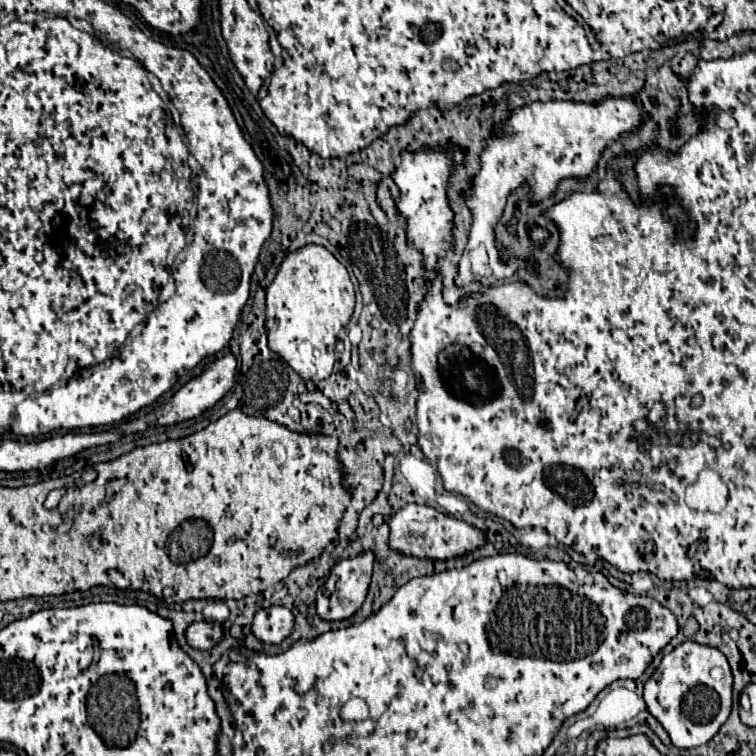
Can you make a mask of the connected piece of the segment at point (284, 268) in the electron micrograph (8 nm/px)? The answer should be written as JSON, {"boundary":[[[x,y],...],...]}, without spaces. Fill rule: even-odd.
{"boundary":[[[305,245],[293,253],[287,253],[271,285],[267,287],[267,319],[275,321],[275,331],[267,333],[268,346],[271,351],[279,353],[303,379],[315,383],[326,379],[335,365],[335,343],[339,331],[349,323],[355,307],[355,291],[349,279],[347,269],[321,245]]]}

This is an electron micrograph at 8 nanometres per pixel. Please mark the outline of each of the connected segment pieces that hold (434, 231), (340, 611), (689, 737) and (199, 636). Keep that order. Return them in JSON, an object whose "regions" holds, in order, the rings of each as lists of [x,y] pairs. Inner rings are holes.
{"regions":[[[[419,151],[419,153],[403,153],[401,165],[395,169],[393,179],[397,187],[401,189],[401,201],[397,203],[399,213],[407,219],[407,239],[413,243],[415,249],[419,249],[425,255],[427,267],[435,269],[435,261],[439,253],[451,249],[451,209],[449,201],[445,197],[447,177],[451,175],[453,161],[445,153],[437,151]]],[[[363,553],[363,555],[357,555],[355,559],[339,561],[331,569],[331,575],[329,575],[327,583],[323,587],[319,587],[319,591],[317,591],[317,615],[323,621],[345,621],[345,619],[351,619],[365,603],[365,597],[367,597],[367,591],[369,591],[371,573],[373,573],[373,555],[371,553]]],[[[685,641],[663,657],[653,677],[645,683],[643,699],[647,709],[665,727],[679,749],[693,749],[709,743],[731,713],[733,675],[725,655],[709,645]]],[[[199,621],[187,627],[187,643],[195,649],[211,649],[223,639],[223,627],[213,621]]]]}

